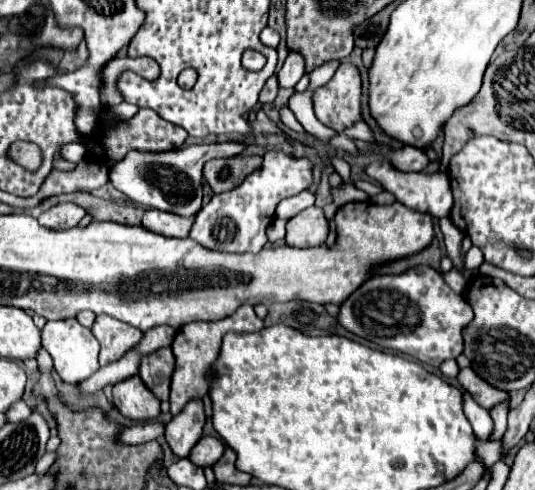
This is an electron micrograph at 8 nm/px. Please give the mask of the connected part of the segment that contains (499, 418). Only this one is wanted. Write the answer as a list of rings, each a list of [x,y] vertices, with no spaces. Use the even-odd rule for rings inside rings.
[[[509,402],[499,403],[490,410],[490,415],[494,421],[494,430],[490,440],[500,440],[507,429],[507,415],[509,412]]]

